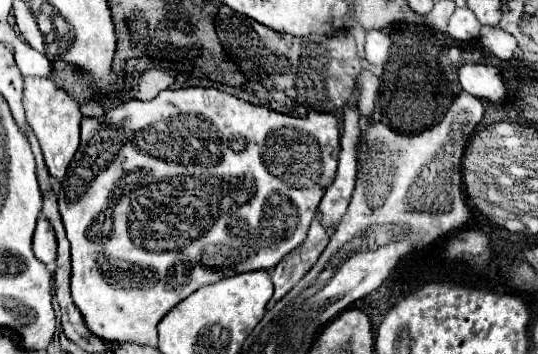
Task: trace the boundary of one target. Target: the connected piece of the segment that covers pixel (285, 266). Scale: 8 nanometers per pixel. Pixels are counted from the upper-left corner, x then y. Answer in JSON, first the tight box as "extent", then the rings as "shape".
{"extent":[269,214,329,308],"shape":[[[315,214],[307,240],[297,250],[287,254],[275,268],[269,270],[269,276],[275,286],[275,294],[269,300],[269,308],[277,300],[281,300],[309,272],[309,268],[317,262],[317,258],[325,250],[327,242],[329,242],[329,232],[321,224],[321,214]]]}

